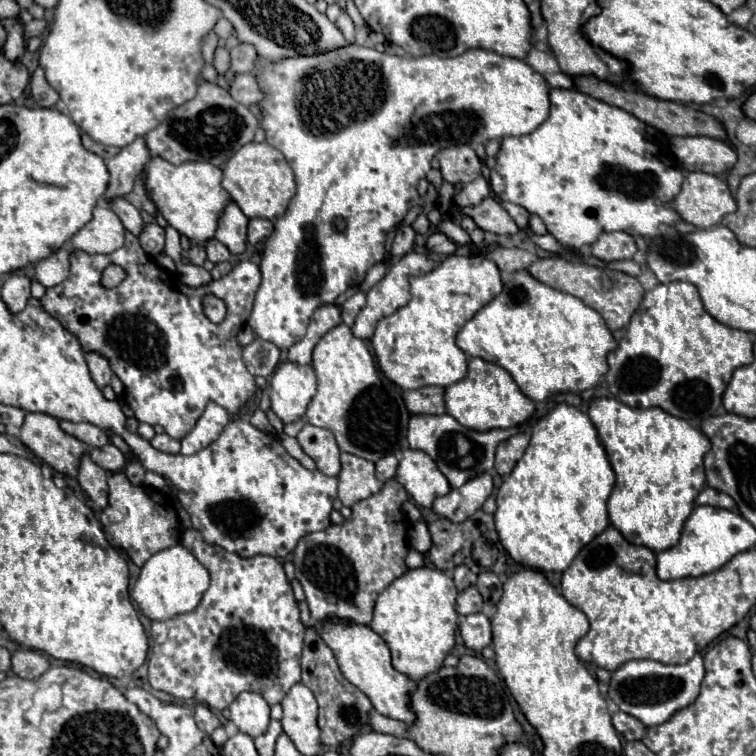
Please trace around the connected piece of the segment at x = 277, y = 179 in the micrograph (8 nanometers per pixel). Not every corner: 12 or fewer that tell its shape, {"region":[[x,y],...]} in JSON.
{"region":[[250,142],[222,186],[248,218],[280,218],[294,172],[270,144]]}

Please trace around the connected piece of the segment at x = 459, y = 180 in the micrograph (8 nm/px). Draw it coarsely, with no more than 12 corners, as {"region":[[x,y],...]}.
{"region":[[470,144],[438,152],[440,172],[450,184],[468,184],[482,174]]}

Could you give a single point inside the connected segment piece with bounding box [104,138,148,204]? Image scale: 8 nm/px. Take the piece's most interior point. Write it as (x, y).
(124, 168)

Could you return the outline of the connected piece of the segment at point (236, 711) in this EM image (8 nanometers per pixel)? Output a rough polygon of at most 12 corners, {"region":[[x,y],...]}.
{"region":[[242,692],[230,720],[256,738],[270,724],[270,706],[256,692]]}

